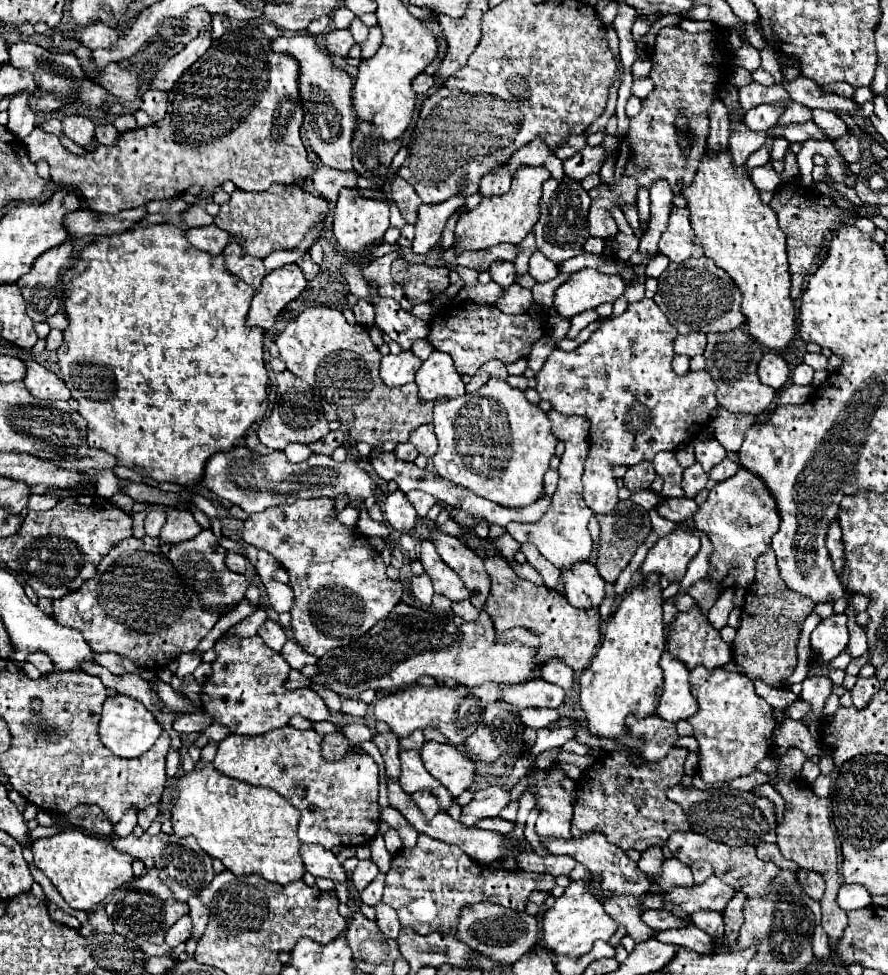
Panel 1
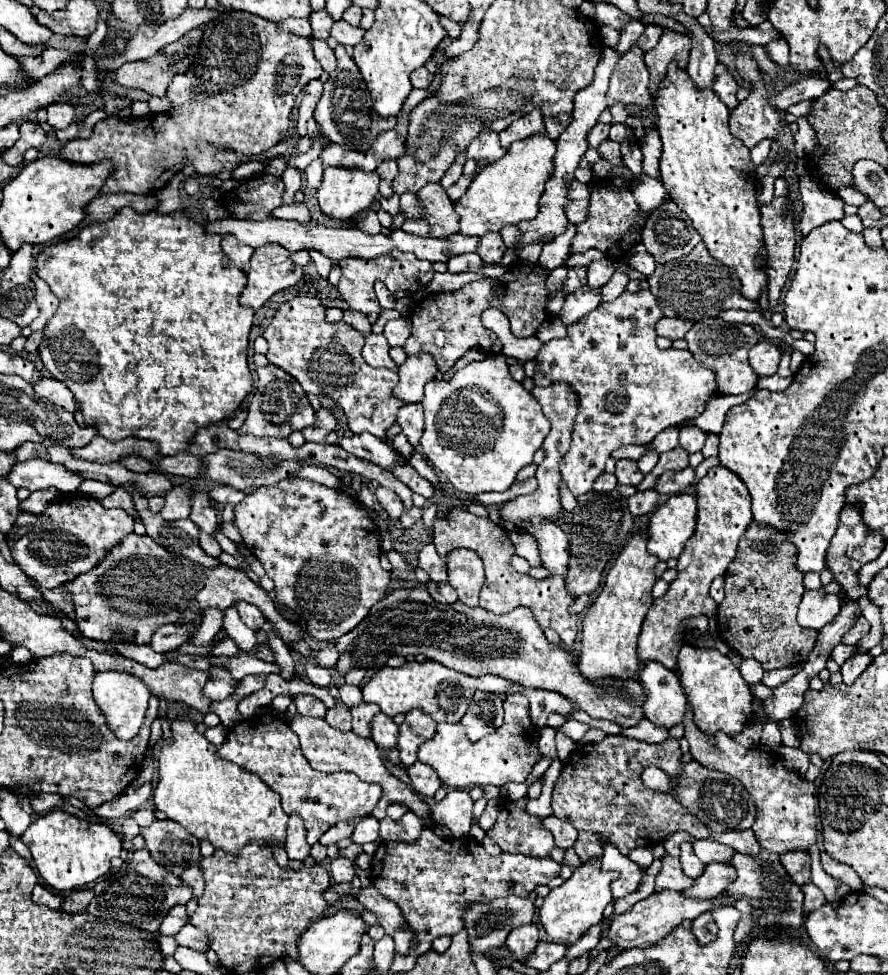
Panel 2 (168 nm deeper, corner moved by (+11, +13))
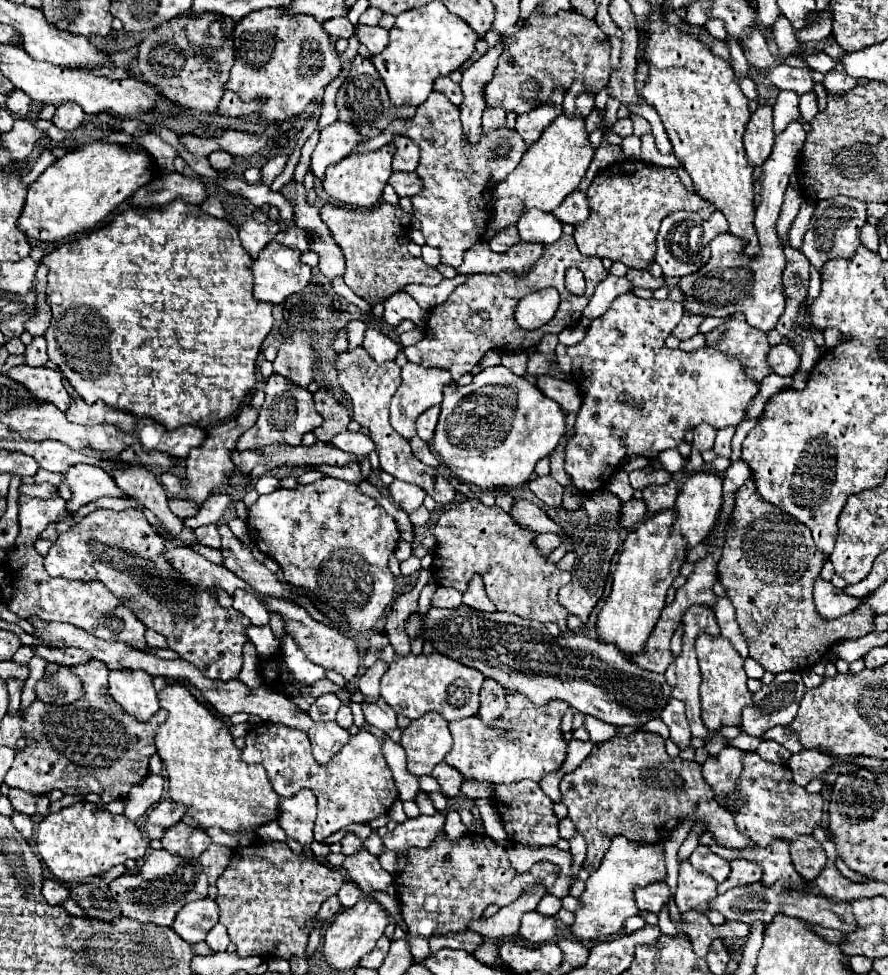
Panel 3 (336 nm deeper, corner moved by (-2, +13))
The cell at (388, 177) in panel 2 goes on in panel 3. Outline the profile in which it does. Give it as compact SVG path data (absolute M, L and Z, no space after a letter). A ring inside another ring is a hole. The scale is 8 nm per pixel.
M399 135L393 139L395 155L393 155L393 173L397 171L413 171L419 165L419 147L413 145L407 137Z

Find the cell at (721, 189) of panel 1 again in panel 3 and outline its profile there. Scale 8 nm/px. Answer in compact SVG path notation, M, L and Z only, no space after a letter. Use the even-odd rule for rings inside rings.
M653 9L647 21L647 63L649 79L643 87L643 99L657 109L665 131L673 143L673 155L691 175L695 193L715 205L729 223L729 233L745 241L747 257L759 255L759 237L755 233L755 167L747 161L743 131L751 117L747 97L735 81L733 67L715 57L701 41L681 33L675 25L661 19L661 9Z

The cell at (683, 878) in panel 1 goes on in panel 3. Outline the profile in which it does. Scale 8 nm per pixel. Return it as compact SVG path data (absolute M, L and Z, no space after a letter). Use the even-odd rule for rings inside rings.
M681 861L679 883L675 893L679 911L687 913L689 909L697 909L701 913L707 913L707 905L715 897L717 897L717 883L713 881L713 877L693 869L689 861Z

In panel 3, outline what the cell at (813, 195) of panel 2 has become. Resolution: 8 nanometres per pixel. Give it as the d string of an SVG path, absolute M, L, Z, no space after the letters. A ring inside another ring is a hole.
M833 197L827 201L819 201L811 217L801 253L817 267L817 271L821 271L823 263L833 257L851 257L859 247L859 231L865 225L865 221L867 221L867 211L865 203L861 201L847 197Z

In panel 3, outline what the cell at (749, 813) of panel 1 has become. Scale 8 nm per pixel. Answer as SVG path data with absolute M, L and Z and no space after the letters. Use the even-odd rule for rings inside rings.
M727 747L717 757L709 757L703 763L703 777L713 787L715 801L725 803L727 795L737 793L741 769L741 751L735 747Z

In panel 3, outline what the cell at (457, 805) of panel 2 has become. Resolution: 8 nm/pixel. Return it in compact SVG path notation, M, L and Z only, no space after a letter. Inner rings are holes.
M435 811L435 815L419 815L415 819L407 819L397 823L393 831L383 837L383 843L389 851L405 853L409 847L427 849L431 841L443 831L447 821L447 811Z

